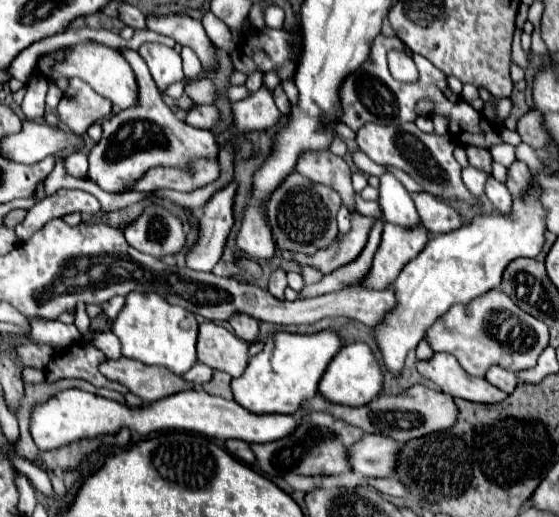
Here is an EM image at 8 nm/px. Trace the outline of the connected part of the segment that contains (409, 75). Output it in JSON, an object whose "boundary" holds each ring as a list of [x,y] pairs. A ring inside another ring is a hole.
{"boundary":[[[391,49],[387,59],[389,59],[389,71],[397,81],[415,81],[419,77],[413,59],[407,57],[403,51]]]}

